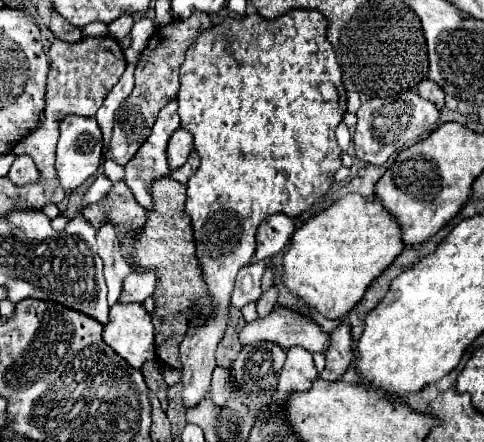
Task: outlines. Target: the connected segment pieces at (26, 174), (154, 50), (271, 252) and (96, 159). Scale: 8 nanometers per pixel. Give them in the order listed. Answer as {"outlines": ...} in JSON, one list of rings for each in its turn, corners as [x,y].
{"outlines":[[[[16,156],[14,164],[8,172],[8,178],[18,186],[34,182],[34,180],[38,180],[38,176],[40,176],[38,168],[30,156]]],[[[194,12],[188,20],[176,18],[170,24],[156,28],[152,40],[148,42],[146,50],[142,52],[142,56],[138,60],[138,66],[134,72],[134,80],[136,80],[134,90],[132,90],[130,98],[126,100],[126,104],[122,106],[122,110],[116,112],[112,140],[104,154],[106,160],[114,160],[120,166],[124,166],[138,152],[140,144],[144,144],[144,140],[150,136],[150,130],[152,130],[152,124],[156,122],[158,112],[164,108],[164,104],[174,100],[178,94],[178,68],[184,62],[186,50],[196,42],[200,32],[204,32],[210,26],[214,26],[210,14]]],[[[284,214],[268,216],[268,220],[264,220],[258,226],[258,234],[256,234],[258,248],[254,254],[256,260],[266,260],[266,258],[272,258],[278,252],[282,252],[294,230],[296,230],[296,224],[292,218],[288,218]]],[[[66,116],[60,124],[60,140],[56,150],[56,174],[66,192],[76,190],[82,186],[100,166],[102,162],[102,132],[96,124],[96,118],[80,118],[80,116]]]]}

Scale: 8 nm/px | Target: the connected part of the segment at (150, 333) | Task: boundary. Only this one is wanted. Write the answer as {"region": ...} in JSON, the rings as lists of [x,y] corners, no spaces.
{"region":[[[114,304],[102,336],[136,370],[154,358],[154,326],[142,304]]]}

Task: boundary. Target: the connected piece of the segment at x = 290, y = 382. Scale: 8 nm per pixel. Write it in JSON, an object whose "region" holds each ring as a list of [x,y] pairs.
{"region":[[[300,346],[288,350],[286,364],[278,378],[278,390],[276,390],[274,400],[278,400],[282,406],[292,392],[304,392],[304,390],[312,388],[316,378],[318,378],[318,372],[316,372],[312,354],[308,354]]]}

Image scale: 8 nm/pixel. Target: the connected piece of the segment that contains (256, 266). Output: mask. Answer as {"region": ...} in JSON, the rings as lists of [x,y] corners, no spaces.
{"region":[[[252,262],[250,266],[244,266],[238,276],[236,276],[236,284],[234,284],[234,294],[232,294],[232,306],[236,308],[244,308],[250,302],[258,302],[262,296],[262,288],[260,288],[260,280],[264,274],[266,262]]]}

